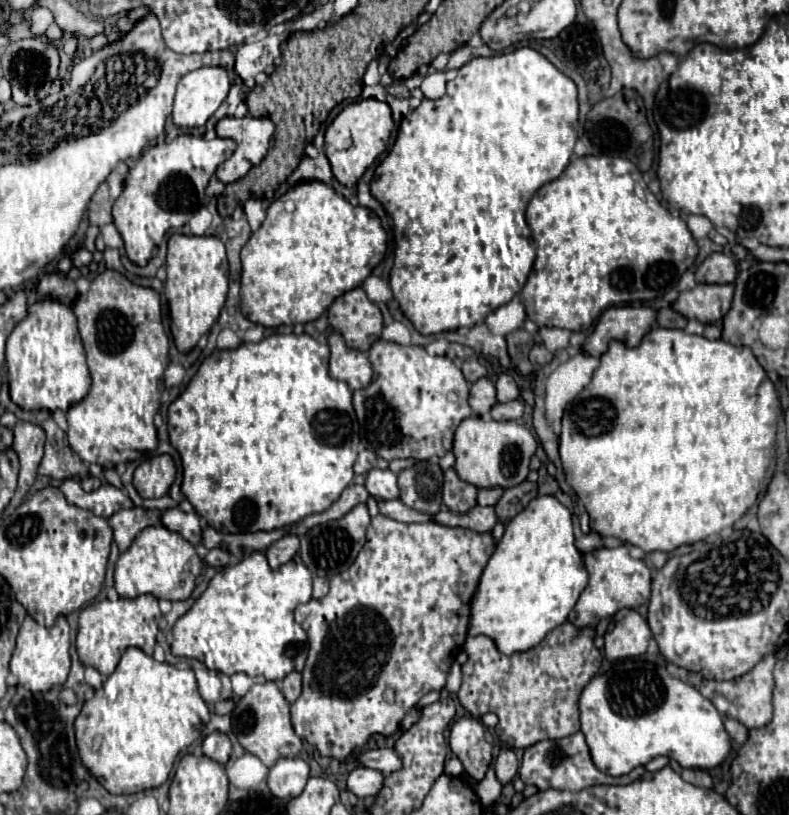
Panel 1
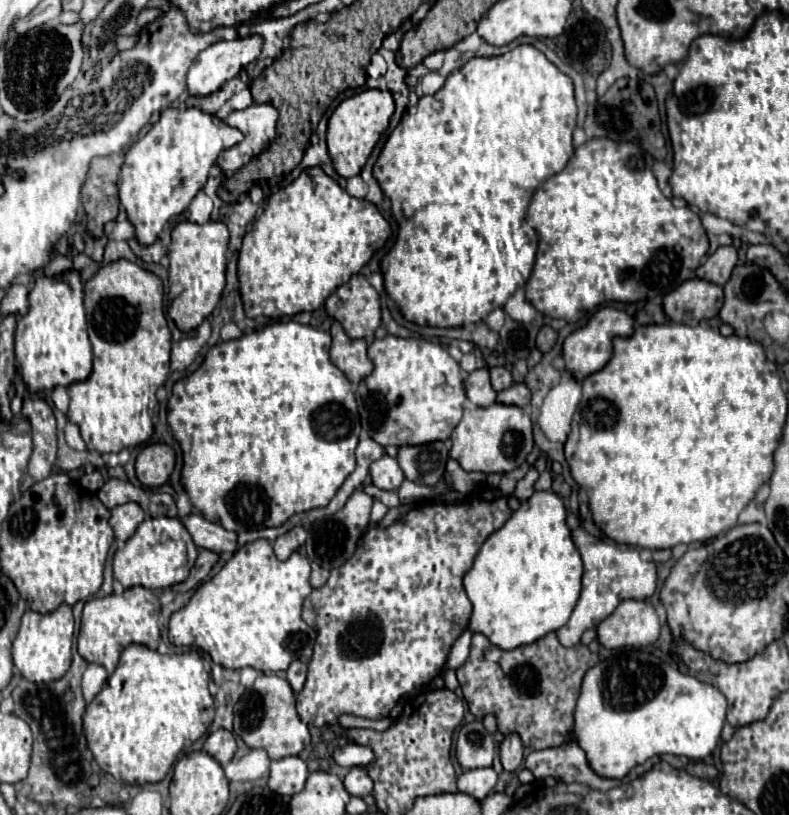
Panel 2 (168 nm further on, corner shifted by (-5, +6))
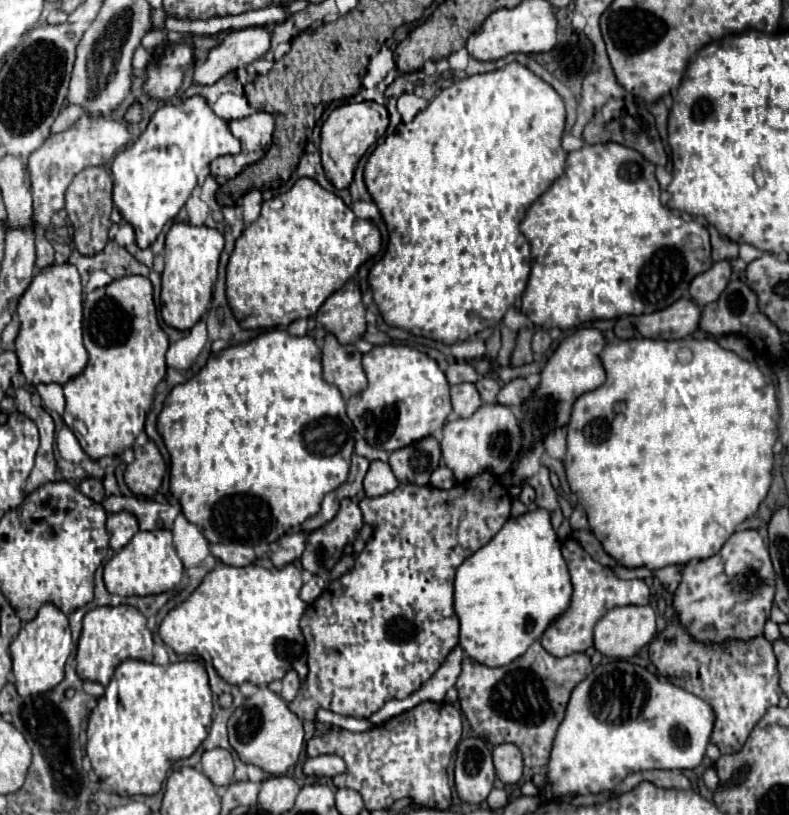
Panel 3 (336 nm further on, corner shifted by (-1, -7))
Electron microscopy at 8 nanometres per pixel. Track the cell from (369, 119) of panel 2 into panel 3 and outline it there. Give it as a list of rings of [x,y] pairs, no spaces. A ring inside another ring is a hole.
[[[348,102],[338,106],[322,126],[322,142],[320,142],[320,156],[326,178],[340,190],[348,188],[358,166],[358,160],[366,154],[366,150],[384,136],[388,128],[388,110],[376,102]]]

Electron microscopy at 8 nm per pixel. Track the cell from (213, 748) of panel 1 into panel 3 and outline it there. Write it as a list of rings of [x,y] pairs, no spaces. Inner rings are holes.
[[[224,748],[206,750],[202,754],[202,772],[210,778],[214,786],[228,786],[234,774],[234,760],[232,754]]]

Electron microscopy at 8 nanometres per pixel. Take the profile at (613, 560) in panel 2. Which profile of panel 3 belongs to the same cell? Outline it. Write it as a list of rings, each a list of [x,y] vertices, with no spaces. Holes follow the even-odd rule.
[[[568,538],[562,542],[562,556],[568,564],[570,580],[572,580],[572,600],[568,608],[548,626],[548,630],[542,634],[542,646],[558,656],[570,656],[576,652],[586,652],[592,646],[592,628],[594,624],[612,608],[626,606],[626,604],[648,604],[650,602],[650,590],[644,584],[644,580],[620,580],[614,576],[614,572],[596,560],[590,558],[590,554],[574,540]]]

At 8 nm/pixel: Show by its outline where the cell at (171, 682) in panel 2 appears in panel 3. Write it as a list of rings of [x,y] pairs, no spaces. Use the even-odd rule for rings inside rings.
[[[124,660],[88,718],[86,756],[94,774],[120,796],[156,794],[172,762],[192,756],[204,742],[212,726],[213,710],[213,695],[202,662],[182,660],[158,666]]]

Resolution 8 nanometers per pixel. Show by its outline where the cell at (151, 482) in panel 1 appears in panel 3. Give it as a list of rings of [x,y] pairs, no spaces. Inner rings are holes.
[[[148,438],[144,446],[134,446],[134,462],[126,466],[124,480],[136,496],[152,498],[164,478],[166,464],[156,444]]]

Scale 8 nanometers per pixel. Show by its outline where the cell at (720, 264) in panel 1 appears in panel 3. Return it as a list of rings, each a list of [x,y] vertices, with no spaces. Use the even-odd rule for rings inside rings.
[[[720,260],[712,264],[710,270],[696,276],[690,284],[690,298],[696,302],[696,306],[704,308],[706,304],[718,300],[720,292],[726,288],[730,280],[730,274],[732,274],[730,264],[726,260]]]

